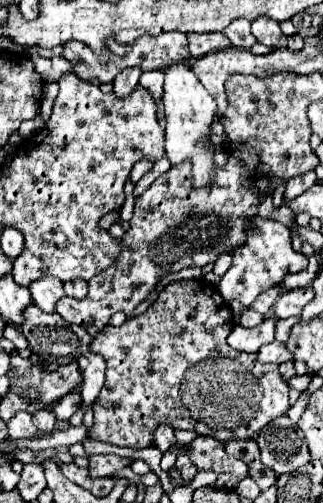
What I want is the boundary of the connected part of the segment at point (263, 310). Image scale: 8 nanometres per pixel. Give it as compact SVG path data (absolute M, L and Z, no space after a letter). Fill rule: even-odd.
M271 287L271 289L263 291L263 293L249 305L249 309L255 309L255 311L261 313L261 315L271 315L271 307L275 305L275 301L277 301L279 295L281 295L281 287Z

